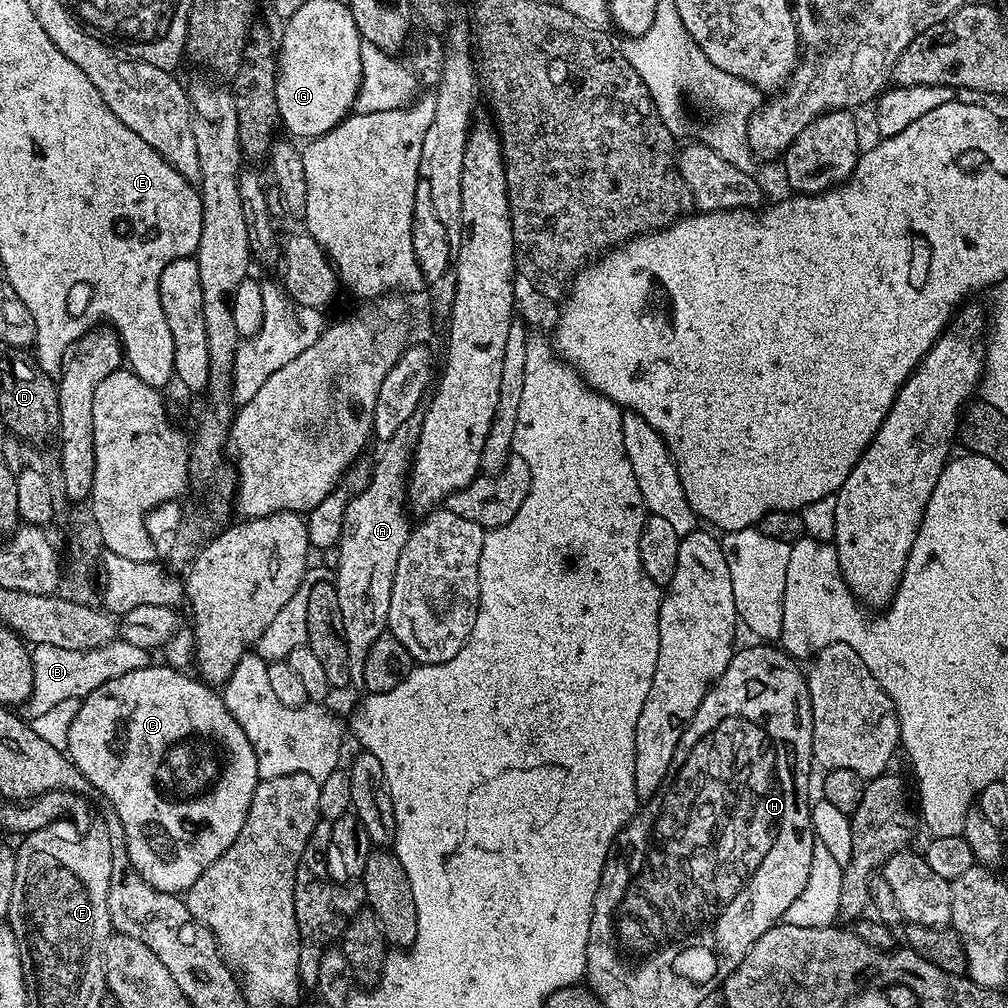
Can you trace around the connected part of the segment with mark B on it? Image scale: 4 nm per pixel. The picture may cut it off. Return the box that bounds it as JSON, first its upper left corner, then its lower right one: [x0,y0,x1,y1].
[26,639,151,717]

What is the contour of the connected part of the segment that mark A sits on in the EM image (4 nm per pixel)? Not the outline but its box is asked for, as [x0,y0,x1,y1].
[336,415,421,684]

